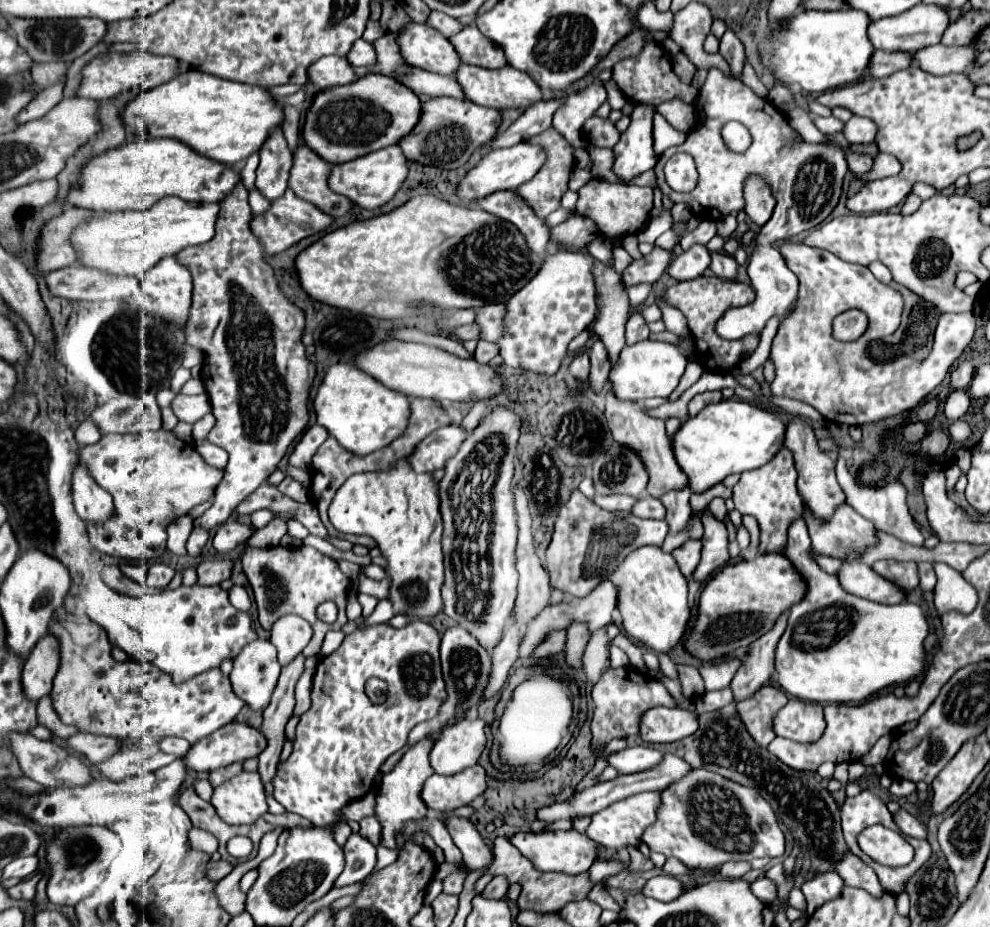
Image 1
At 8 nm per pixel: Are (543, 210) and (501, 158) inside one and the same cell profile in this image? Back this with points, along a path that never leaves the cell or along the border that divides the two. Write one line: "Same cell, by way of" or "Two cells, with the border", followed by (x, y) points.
Two cells, with the border (517, 190), (517, 187), (520, 187), (523, 183), (534, 179), (537, 173), (546, 165), (548, 155), (543, 147)

